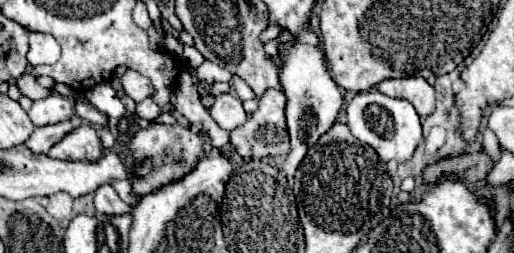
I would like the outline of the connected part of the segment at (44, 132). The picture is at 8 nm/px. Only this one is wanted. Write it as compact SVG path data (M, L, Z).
M70 120L50 124L50 126L40 126L30 134L30 138L24 144L30 150L34 150L36 154L48 154L48 150L54 146L54 142L60 142L62 134L68 134L70 130L74 130L74 124Z

